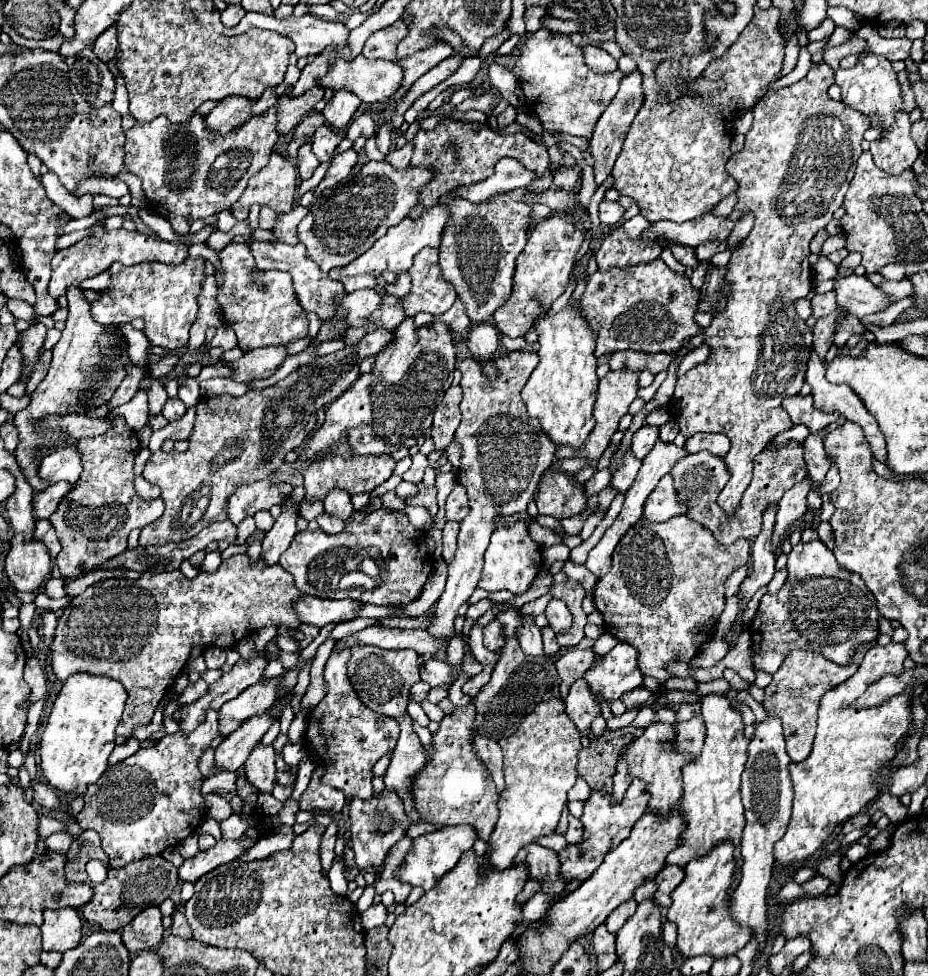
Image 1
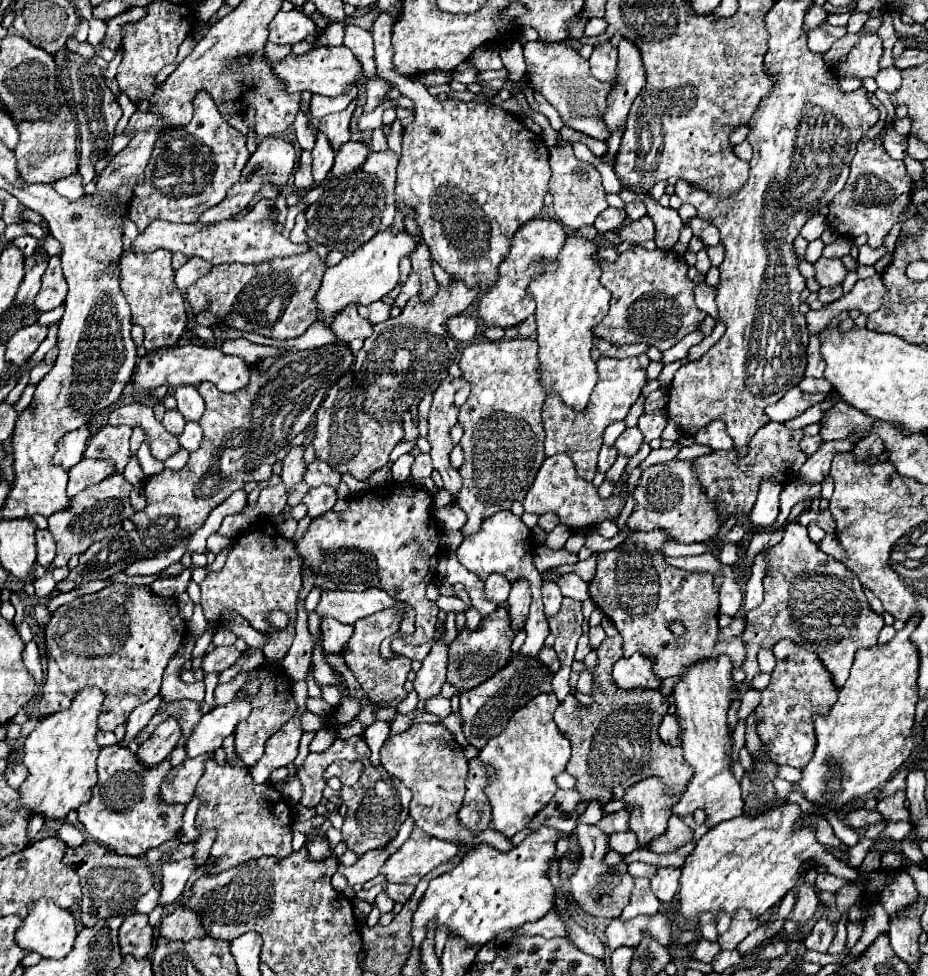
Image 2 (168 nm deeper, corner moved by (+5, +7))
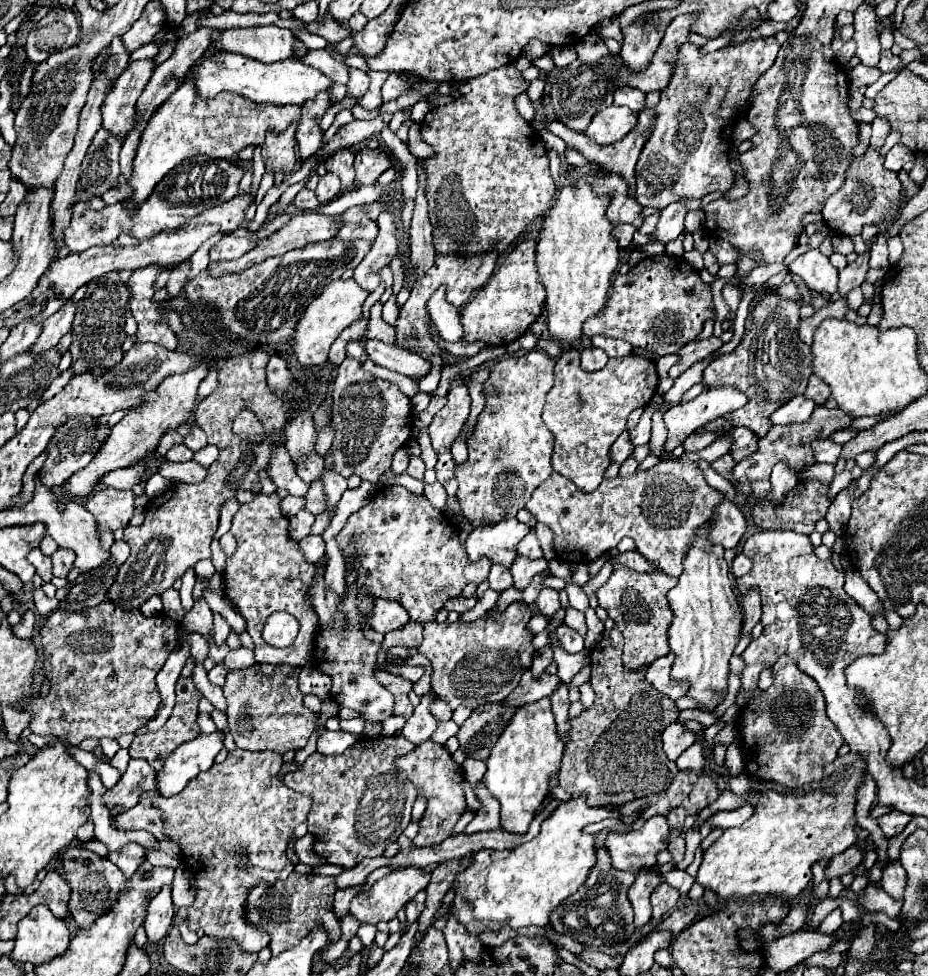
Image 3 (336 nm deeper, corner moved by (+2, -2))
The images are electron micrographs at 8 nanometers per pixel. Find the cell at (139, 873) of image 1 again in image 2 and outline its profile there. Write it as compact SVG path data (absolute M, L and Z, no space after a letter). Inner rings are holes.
M85 841L79 847L69 847L63 863L75 869L81 877L83 887L83 903L81 903L81 923L85 927L93 927L97 921L103 921L113 915L131 915L141 895L153 889L153 871L147 865L145 857L127 857L117 855L105 849L95 841Z

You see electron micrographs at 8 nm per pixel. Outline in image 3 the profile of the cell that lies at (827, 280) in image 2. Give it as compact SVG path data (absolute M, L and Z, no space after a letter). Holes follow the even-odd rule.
M808 250L790 264L790 272L798 274L810 290L834 294L838 290L838 270L820 250Z

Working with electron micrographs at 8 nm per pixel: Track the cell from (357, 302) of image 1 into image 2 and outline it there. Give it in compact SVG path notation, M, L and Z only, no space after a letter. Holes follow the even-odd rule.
M373 301L371 305L367 305L367 307L365 305L359 305L357 309L359 309L359 315L361 317L365 317L367 321L371 321L375 325L375 323L381 323L381 321L389 319L391 305L383 303L383 301Z

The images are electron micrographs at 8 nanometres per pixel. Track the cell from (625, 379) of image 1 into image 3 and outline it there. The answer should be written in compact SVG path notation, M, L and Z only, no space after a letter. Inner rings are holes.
M566 350L560 354L554 366L554 386L548 392L546 406L544 406L544 422L548 430L554 434L556 446L552 454L552 466L554 472L570 478L580 490L592 492L600 486L606 468L612 464L610 460L610 446L616 442L616 438L626 428L626 418L634 408L642 408L650 402L650 398L656 394L658 386L658 374L652 360L642 358L638 354L630 354L626 358L614 358L610 360L602 370L598 372L584 372L580 368L580 354L576 350Z

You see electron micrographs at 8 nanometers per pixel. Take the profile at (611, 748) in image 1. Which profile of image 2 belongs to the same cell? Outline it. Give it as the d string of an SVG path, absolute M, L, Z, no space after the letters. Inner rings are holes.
M620 634L613 639L605 639L601 647L597 649L598 663L593 675L593 699L595 703L591 707L583 707L581 703L577 703L577 699L573 695L569 695L555 711L555 723L557 727L571 739L571 759L567 763L567 773L573 775L577 779L575 789L581 793L583 803L579 803L579 813L585 811L587 801L611 801L611 799L619 799L623 797L625 789L645 777L657 775L665 781L667 787L671 787L671 793L683 793L683 789L687 787L687 781L691 779L691 767L685 765L683 761L683 751L681 747L675 745L667 745L665 741L661 741L657 729L661 719L667 715L667 697L663 697L657 689L619 689L612 679L612 669L615 662L622 657L622 637Z

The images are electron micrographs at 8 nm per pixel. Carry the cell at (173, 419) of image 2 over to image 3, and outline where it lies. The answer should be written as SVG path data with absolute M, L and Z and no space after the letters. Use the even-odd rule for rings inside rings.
M184 444L174 446L174 448L166 454L166 458L168 458L170 462L188 462L188 460L192 460L192 456L194 456L194 452L192 452L190 448L186 448Z

